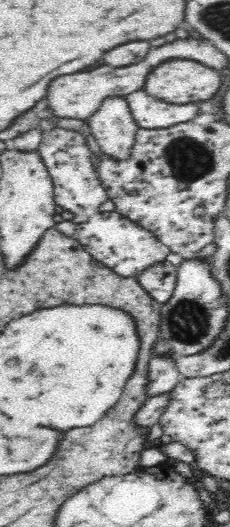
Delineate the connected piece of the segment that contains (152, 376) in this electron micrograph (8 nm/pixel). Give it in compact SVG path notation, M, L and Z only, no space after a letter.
M166 354L151 356L148 362L146 397L158 398L170 393L181 377L176 372L175 357Z

